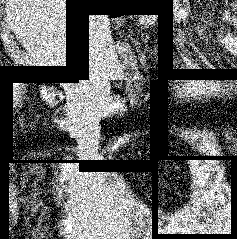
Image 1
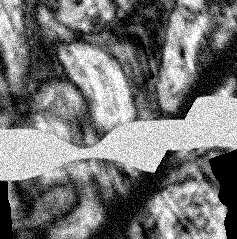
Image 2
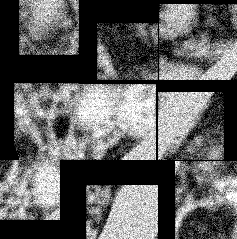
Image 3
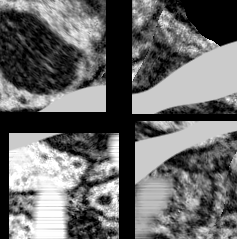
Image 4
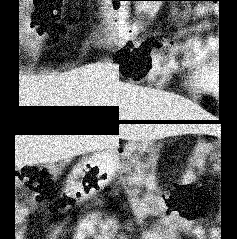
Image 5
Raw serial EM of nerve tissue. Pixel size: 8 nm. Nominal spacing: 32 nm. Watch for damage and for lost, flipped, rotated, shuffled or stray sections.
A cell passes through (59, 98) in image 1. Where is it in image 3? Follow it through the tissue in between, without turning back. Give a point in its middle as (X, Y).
(192, 52)

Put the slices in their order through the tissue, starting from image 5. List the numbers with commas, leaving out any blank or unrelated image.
5, 2, 3, 4, 1

